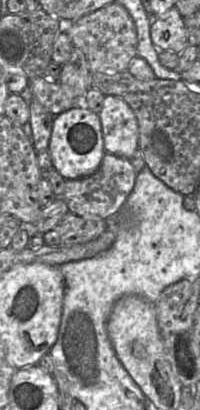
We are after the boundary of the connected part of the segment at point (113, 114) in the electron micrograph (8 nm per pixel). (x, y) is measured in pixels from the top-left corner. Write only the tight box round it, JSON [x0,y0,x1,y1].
[98,95,138,159]

